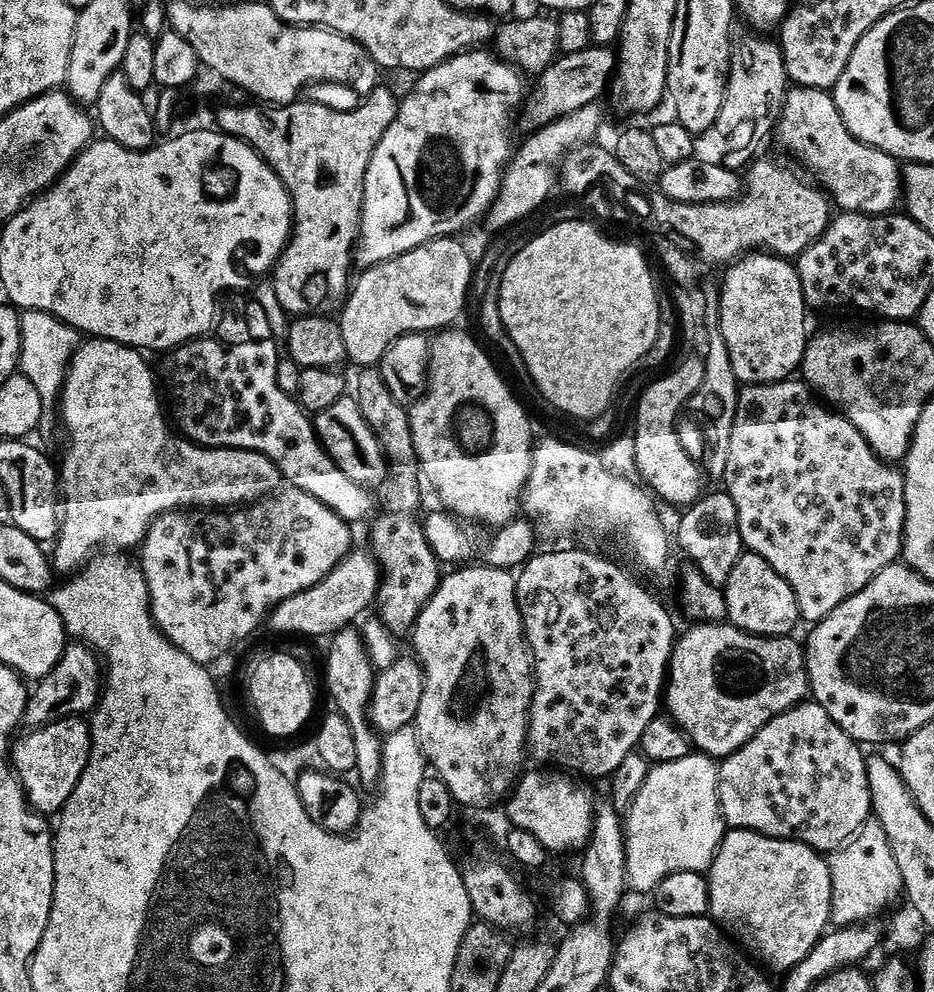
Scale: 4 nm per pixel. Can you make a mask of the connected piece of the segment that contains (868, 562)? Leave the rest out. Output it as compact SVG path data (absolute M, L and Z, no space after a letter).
M800 378L779 380L777 384L754 384L745 387L738 402L736 425L730 438L730 454L726 458L726 474L723 479L730 498L734 498L734 506L738 506L738 526L745 549L770 562L770 566L790 586L790 590L794 590L794 598L800 607L801 621L809 620L809 625L812 626L819 624L834 610L838 610L842 602L861 592L875 576L882 574L882 570L901 559L904 550L904 523L908 517L903 471L881 460L862 438L860 431L843 414L829 410L823 403L820 405L815 402L820 403L814 399L812 389Z

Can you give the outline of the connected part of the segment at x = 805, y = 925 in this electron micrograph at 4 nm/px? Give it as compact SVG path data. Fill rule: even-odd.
M729 831L720 843L720 849L716 851L707 878L710 886L711 919L731 933L765 969L773 973L776 971L786 974L794 966L798 966L798 962L802 962L802 958L806 958L810 950L814 950L820 937L829 931L832 883L828 861L801 840L775 840L757 832Z

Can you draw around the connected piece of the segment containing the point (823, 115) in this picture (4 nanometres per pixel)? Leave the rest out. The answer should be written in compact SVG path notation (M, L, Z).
M793 87L784 103L780 123L776 125L774 140L813 172L811 175L823 185L840 212L887 216L897 211L902 200L901 165L893 156L863 144L850 134L831 91Z

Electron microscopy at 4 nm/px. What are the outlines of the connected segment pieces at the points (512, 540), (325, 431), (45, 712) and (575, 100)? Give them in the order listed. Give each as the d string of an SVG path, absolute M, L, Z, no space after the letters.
M447 511L432 512L423 517L424 533L426 534L434 554L444 566L464 566L469 562L479 562L490 568L507 568L519 570L532 559L536 548L537 529L527 519L517 518L511 524L505 524L499 530L491 533L487 540L478 536L477 532L470 530L467 523L461 522L457 517Z
M345 394L341 400L334 402L334 406L315 413L314 427L316 437L330 454L330 458L334 458L336 465L354 482L372 486L372 483L375 485L385 475L384 448L380 444L379 438L374 434L374 430L370 430L366 418L362 416L362 410L358 406L355 395Z
M79 642L69 643L58 666L46 674L29 691L24 724L29 729L44 728L59 720L84 718L95 712L102 695L102 660L89 645Z
M608 46L587 47L580 48L577 52L565 51L545 72L539 73L537 80L540 81L537 82L536 89L533 92L531 89L526 96L528 120L533 124L533 129L542 129L564 116L575 116L582 109L593 107L597 103L596 99L607 90L612 74L614 78L618 68L617 53Z

